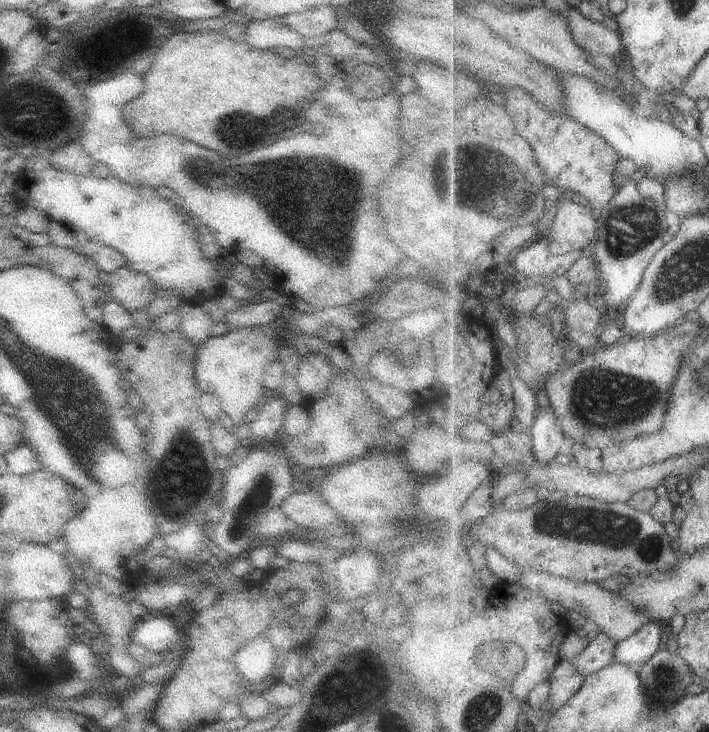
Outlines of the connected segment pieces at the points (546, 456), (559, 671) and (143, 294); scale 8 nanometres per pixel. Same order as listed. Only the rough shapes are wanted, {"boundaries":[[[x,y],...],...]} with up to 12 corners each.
{"boundaries":[[[551,402],[529,431],[533,456],[552,463],[568,441]],[[563,660],[551,676],[543,708],[558,713],[582,690],[587,678]],[[128,264],[110,273],[108,296],[131,313],[157,297],[152,279]]]}

